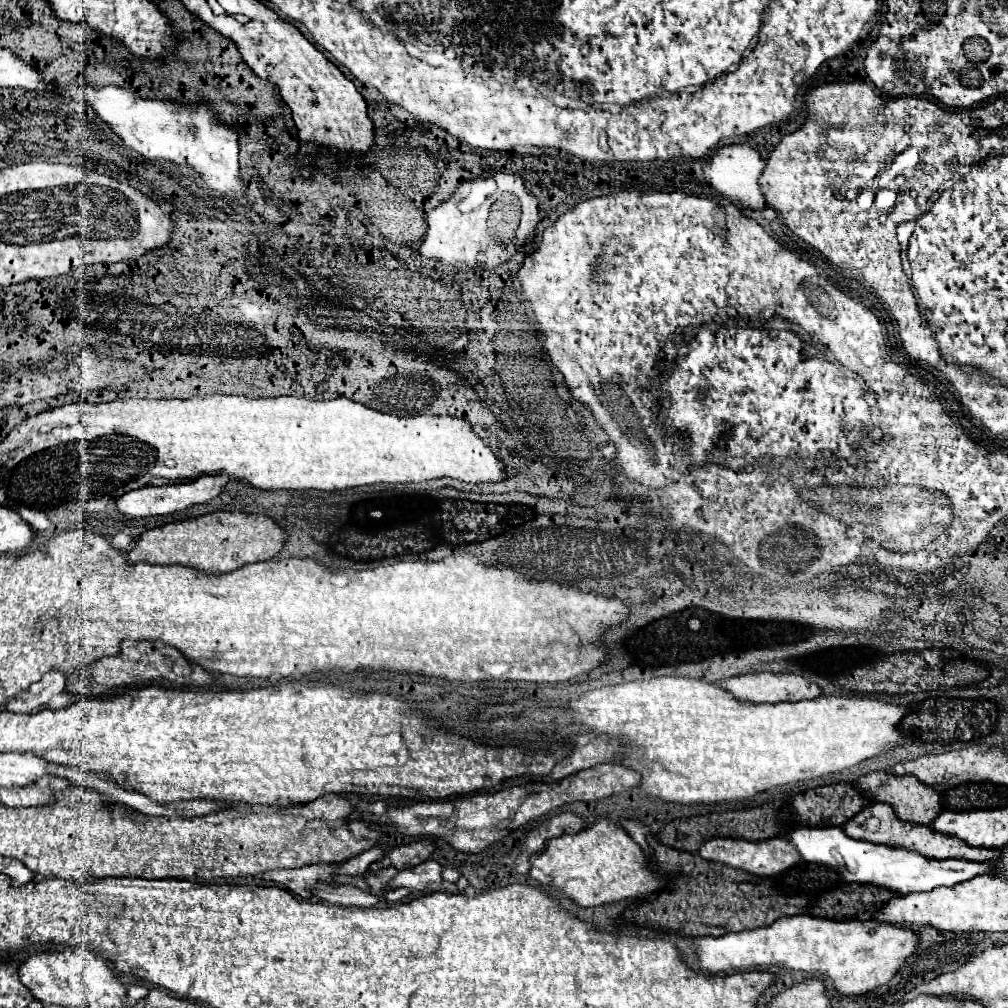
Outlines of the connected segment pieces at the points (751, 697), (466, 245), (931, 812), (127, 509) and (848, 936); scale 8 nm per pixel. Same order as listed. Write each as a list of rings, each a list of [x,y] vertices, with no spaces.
[[[746,674],[720,682],[720,686],[742,702],[798,702],[818,698],[822,690],[818,684],[796,674]]]
[[[498,172],[488,178],[464,180],[436,208],[436,226],[428,234],[428,252],[422,256],[448,266],[456,266],[464,258],[478,260],[482,268],[488,268],[488,264],[504,264],[534,234],[538,216],[538,198],[526,190],[524,178],[518,174]]]
[[[880,770],[880,772],[870,772],[868,776],[862,776],[858,780],[858,786],[864,788],[864,792],[868,792],[868,796],[876,796],[876,802],[886,802],[890,804],[900,820],[912,822],[912,824],[930,824],[940,812],[942,812],[942,804],[940,804],[940,794],[932,788],[922,784],[916,776],[894,776],[892,772]]]
[[[198,476],[196,480],[190,480],[190,482],[182,482],[182,484],[174,484],[174,486],[144,486],[140,490],[132,490],[124,496],[120,496],[116,500],[118,504],[118,510],[126,516],[132,516],[132,518],[144,518],[144,516],[158,516],[158,514],[174,514],[174,512],[180,512],[188,506],[194,506],[194,504],[200,504],[200,502],[208,502],[212,498],[216,498],[224,486],[228,482],[232,482],[234,476]]]
[[[810,914],[786,916],[772,926],[728,932],[718,938],[696,938],[700,970],[710,974],[746,972],[746,970],[802,970],[830,978],[844,996],[860,996],[890,982],[904,966],[906,958],[920,944],[918,932],[894,924],[828,920]]]

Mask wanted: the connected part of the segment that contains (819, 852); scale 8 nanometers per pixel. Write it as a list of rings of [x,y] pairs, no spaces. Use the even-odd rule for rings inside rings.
[[[802,826],[790,834],[790,842],[798,848],[804,862],[836,868],[840,872],[840,878],[846,882],[876,884],[900,894],[928,892],[938,886],[954,886],[982,874],[996,876],[996,864],[992,862],[970,862],[960,858],[934,860],[906,848],[892,848],[884,844],[854,840],[846,836],[846,832],[840,826],[814,826],[814,828]]]

